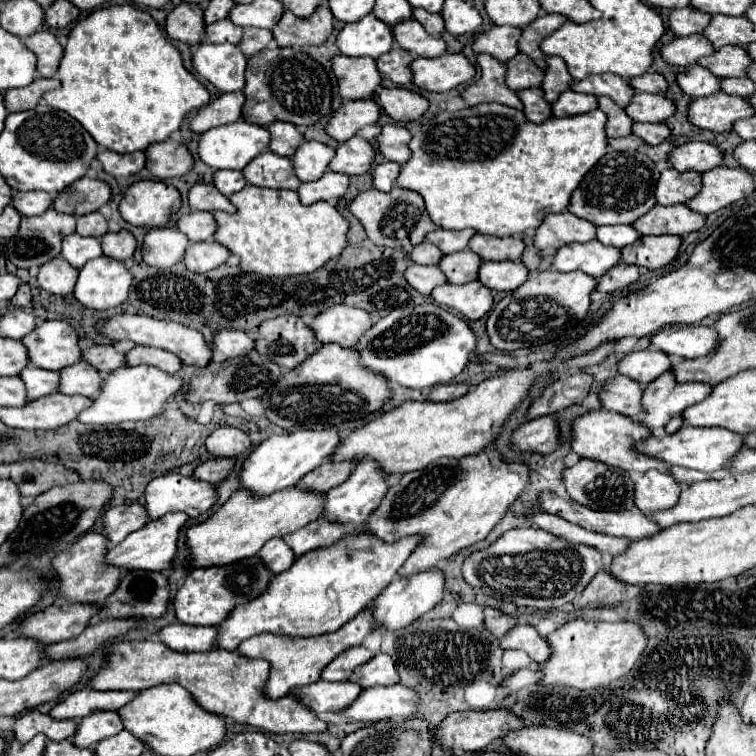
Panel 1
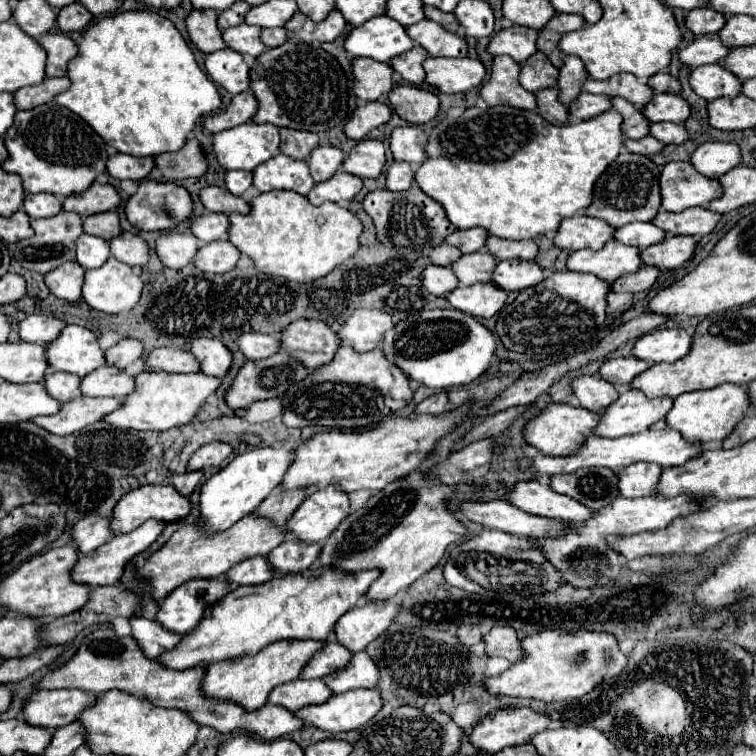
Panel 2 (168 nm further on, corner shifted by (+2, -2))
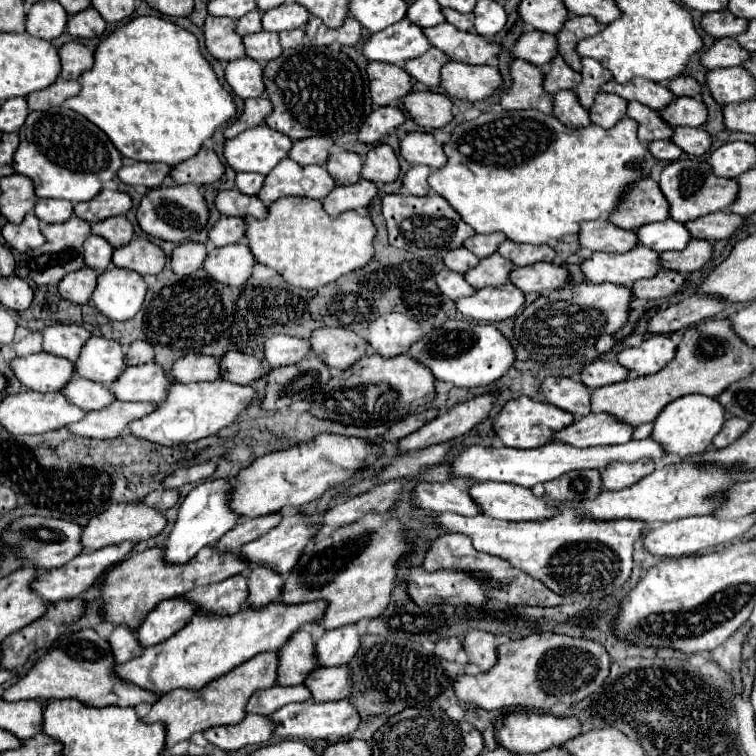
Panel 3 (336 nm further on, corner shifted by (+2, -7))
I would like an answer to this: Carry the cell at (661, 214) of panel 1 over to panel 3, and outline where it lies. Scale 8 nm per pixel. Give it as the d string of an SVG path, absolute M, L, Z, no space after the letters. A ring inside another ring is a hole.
M715 211L699 219L687 221L685 227L691 231L693 239L719 241L719 239L729 239L741 223L743 223L741 215L735 215L731 211Z

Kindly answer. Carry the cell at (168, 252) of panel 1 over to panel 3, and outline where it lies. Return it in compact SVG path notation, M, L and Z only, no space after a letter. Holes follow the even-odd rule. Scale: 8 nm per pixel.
M195 241L179 243L171 253L171 269L173 273L187 277L203 265L205 257L207 257L207 247L203 243L195 243Z

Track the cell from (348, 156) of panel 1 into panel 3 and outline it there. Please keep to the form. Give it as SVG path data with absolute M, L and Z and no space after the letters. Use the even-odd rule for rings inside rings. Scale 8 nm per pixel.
M377 143L369 149L363 161L361 179L373 183L391 183L399 177L399 161L393 149L385 143Z

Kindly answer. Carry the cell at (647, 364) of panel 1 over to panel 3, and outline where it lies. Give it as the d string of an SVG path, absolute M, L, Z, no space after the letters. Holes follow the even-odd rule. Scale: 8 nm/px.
M593 361L585 365L581 371L581 381L589 389L613 385L613 383L625 381L627 377L629 377L629 371L625 367L619 367L619 363L609 363L609 361Z

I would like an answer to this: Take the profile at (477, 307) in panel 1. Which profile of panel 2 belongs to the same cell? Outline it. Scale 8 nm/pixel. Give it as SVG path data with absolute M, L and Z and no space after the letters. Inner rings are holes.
M491 282L487 284L473 284L473 286L459 286L455 288L447 300L451 302L453 308L467 312L475 318L491 318L493 314L497 314L505 300L507 300L507 292Z

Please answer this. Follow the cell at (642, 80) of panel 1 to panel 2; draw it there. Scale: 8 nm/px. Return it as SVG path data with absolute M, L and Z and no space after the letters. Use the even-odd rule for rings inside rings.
M659 72L659 74L655 74L655 78L649 78L649 86L653 86L655 92L681 94L681 92L675 92L675 90L681 90L681 82L667 72Z

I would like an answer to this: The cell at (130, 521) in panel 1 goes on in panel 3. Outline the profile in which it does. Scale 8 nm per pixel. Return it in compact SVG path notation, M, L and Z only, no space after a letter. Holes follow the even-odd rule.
M21 517L9 529L3 531L3 541L5 545L15 547L19 557L23 557L25 561L33 561L39 569L47 571L47 569L57 569L83 553L81 535L83 527L71 521L47 519L47 517Z

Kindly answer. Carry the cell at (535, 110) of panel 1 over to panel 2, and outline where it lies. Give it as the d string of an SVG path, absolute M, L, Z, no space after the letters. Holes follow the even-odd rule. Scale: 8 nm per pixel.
M559 88L539 90L535 96L539 102L539 114L547 118L547 122L557 126L563 126L569 122L569 108L559 102Z

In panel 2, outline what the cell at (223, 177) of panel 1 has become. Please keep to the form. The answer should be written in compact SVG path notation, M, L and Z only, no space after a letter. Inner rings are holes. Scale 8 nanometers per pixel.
M231 170L225 174L225 184L227 190L235 196L241 196L251 184L253 184L253 172L245 172L245 170Z

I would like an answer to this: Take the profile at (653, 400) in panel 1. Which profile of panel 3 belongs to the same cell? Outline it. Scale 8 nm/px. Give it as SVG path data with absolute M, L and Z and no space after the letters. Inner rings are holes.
M589 413L587 417L577 419L571 427L555 433L555 439L571 443L575 447L595 447L595 445L617 445L627 443L635 427L629 423L619 423L613 415L607 413Z

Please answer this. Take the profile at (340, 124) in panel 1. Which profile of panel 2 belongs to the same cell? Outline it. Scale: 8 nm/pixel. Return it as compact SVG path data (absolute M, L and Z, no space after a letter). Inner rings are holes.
M367 102L367 104L361 104L353 118L345 124L345 134L353 140L363 140L371 130L379 128L381 124L389 122L391 118L391 108L387 104L381 104L381 102Z

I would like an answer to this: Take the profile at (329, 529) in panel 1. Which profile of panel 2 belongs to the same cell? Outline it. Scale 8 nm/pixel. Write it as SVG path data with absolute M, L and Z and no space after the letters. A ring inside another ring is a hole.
M289 538L267 556L267 562L275 574L301 574L317 562L319 550L321 544L299 546L299 542L291 542Z

